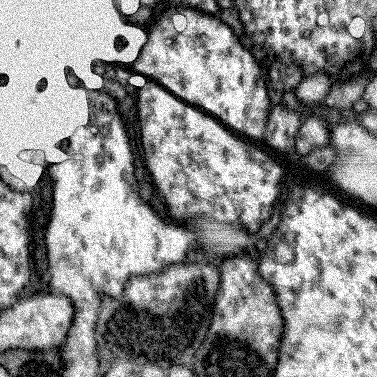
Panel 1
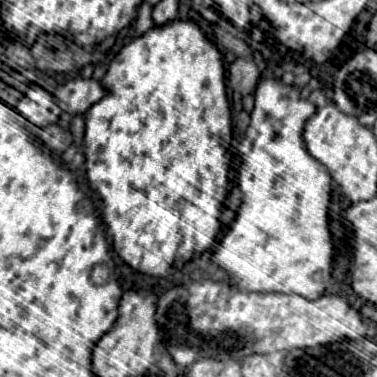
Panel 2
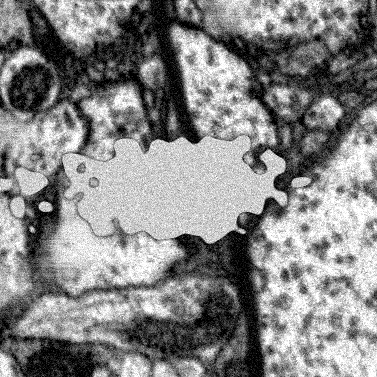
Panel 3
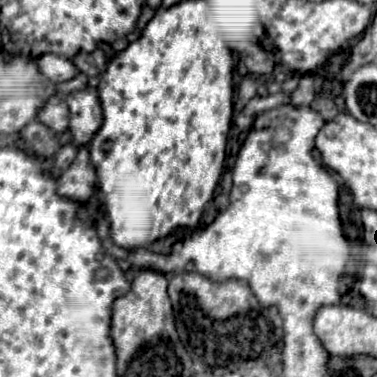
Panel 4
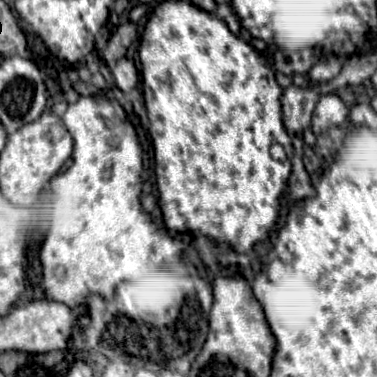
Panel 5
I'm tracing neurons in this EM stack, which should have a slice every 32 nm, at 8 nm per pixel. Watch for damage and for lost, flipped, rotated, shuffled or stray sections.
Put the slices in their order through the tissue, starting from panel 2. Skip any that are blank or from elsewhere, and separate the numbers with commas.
2, 3, 5, 1, 4

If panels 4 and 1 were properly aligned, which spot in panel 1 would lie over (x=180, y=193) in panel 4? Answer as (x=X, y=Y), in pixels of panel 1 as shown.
(x=194, y=179)

